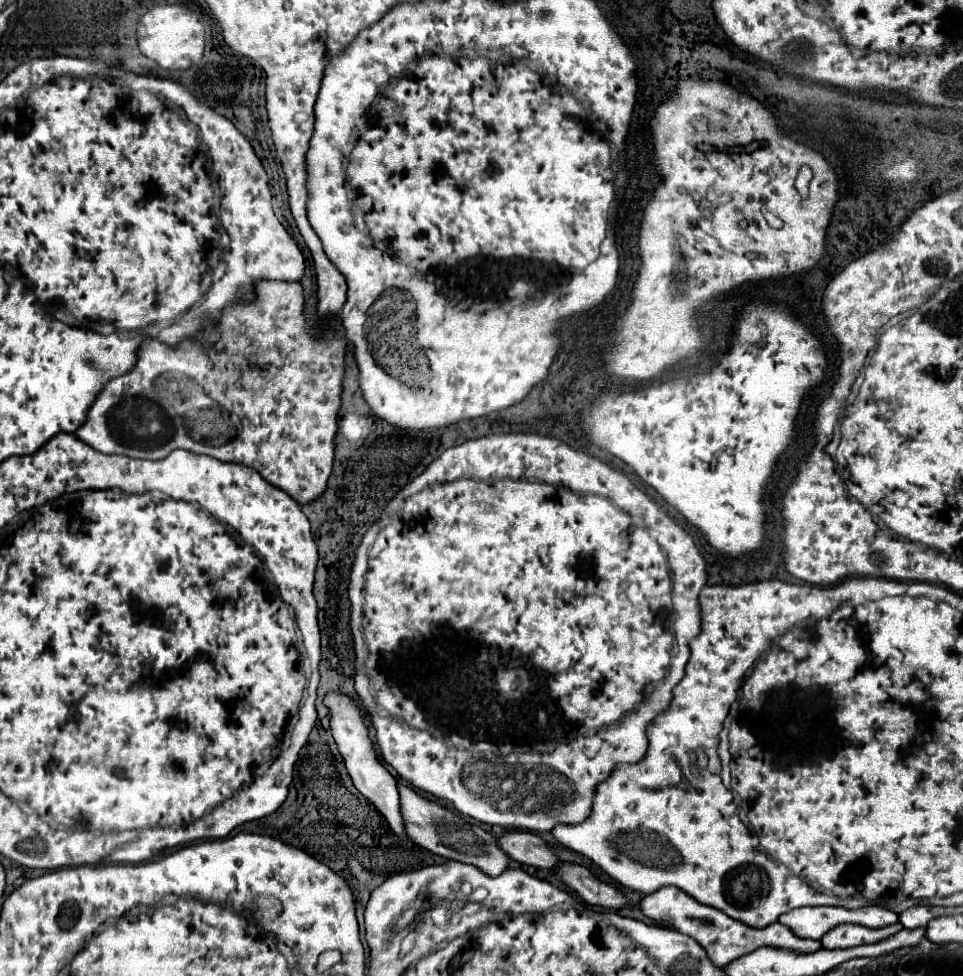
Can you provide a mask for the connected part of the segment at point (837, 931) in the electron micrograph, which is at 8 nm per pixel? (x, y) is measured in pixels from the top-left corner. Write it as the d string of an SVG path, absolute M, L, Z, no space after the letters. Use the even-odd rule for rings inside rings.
M841 924L835 926L827 936L823 936L823 948L853 948L861 944L873 944L897 934L903 924L891 924L887 928L863 928L859 924Z

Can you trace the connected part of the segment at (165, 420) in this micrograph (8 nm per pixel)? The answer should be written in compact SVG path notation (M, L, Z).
M261 280L261 282L257 282L255 292L257 292L257 298L253 302L227 308L225 316L221 320L221 326L215 332L208 332L208 330L203 329L203 332L200 332L203 342L185 340L183 346L169 348L169 346L161 344L159 340L145 338L145 344L139 350L139 362L135 364L135 368L105 384L105 388L99 392L95 406L91 406L91 410L89 410L87 422L77 430L77 436L103 454L125 454L129 458L159 460L159 458L171 454L175 448L183 448L183 450L189 450L195 454L207 454L207 456L213 456L221 462L237 462L237 464L245 464L245 466L255 468L267 482L271 482L273 486L287 492L299 504L309 504L311 500L319 498L327 486L327 478L331 474L331 466L333 466L333 446L335 446L333 438L337 432L337 412L339 412L339 404L341 404L339 394L341 394L341 380L343 380L345 342L341 342L329 328L325 332L325 328L317 329L315 326L309 326L305 323L302 312L305 298L299 282Z

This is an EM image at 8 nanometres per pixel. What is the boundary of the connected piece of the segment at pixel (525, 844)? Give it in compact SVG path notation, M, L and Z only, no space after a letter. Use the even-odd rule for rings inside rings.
M505 832L501 838L497 838L497 844L509 858L527 866L551 870L555 864L559 864L559 858L551 852L551 848L533 832Z

